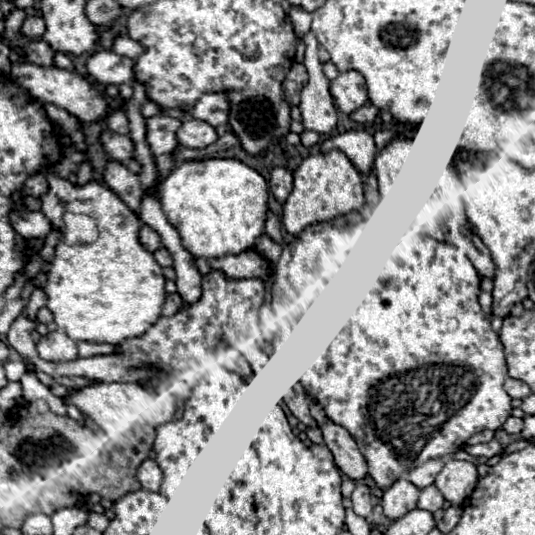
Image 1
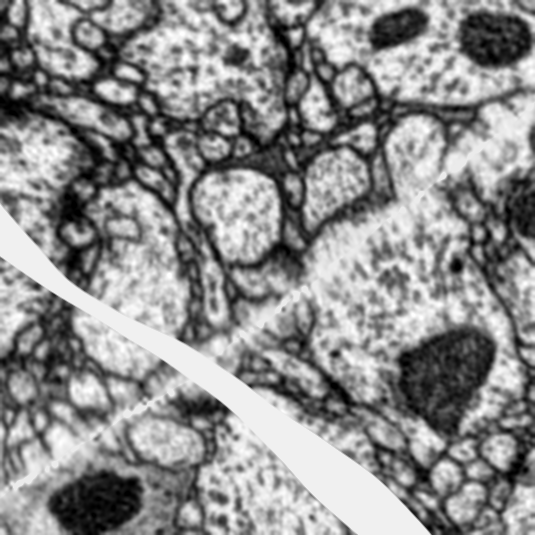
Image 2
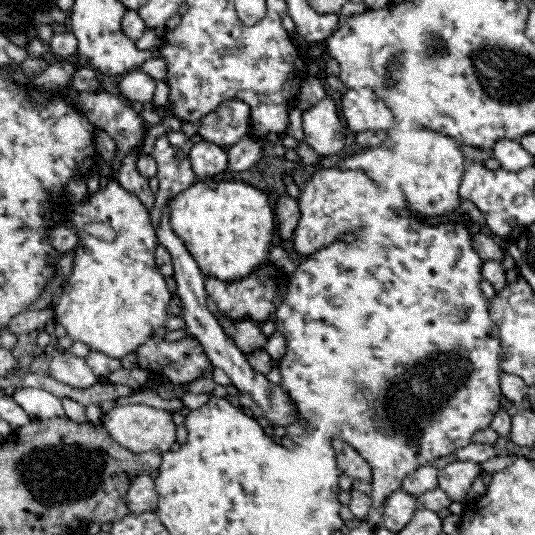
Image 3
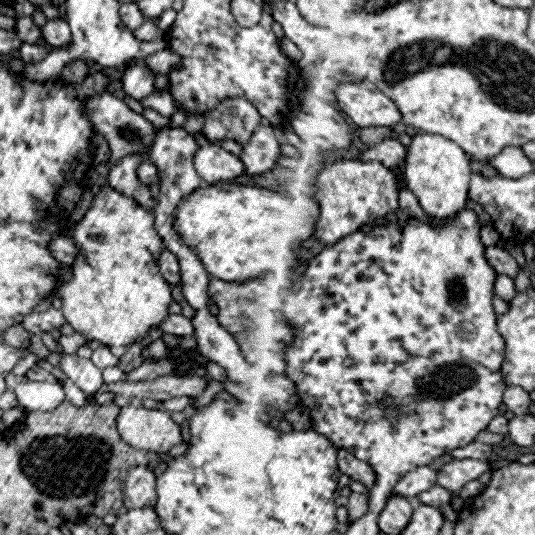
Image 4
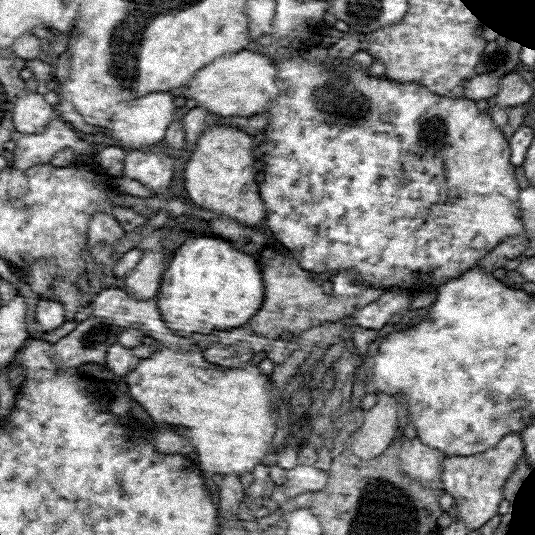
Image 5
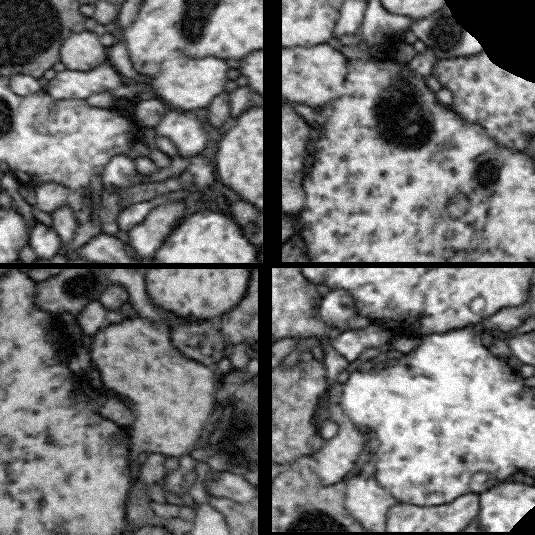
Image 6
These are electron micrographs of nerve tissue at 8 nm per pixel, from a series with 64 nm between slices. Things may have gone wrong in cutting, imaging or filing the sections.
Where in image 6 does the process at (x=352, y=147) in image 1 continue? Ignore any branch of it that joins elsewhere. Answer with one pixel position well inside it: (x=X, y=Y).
(x=239, y=99)

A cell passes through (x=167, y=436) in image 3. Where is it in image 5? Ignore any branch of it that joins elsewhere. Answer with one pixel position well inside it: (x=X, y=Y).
(x=378, y=429)

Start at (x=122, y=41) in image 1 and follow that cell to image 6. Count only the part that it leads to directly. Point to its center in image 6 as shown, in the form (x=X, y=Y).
(x=51, y=194)

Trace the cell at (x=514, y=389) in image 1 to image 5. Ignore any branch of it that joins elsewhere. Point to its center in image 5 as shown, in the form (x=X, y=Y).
(x=483, y=85)

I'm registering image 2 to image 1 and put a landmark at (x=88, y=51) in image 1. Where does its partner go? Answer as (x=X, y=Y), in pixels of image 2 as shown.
(x=86, y=77)

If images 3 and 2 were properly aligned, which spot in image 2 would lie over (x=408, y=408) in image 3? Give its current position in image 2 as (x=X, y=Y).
(x=437, y=388)

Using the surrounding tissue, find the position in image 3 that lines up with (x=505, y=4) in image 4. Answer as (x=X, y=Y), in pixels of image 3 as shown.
(x=502, y=0)

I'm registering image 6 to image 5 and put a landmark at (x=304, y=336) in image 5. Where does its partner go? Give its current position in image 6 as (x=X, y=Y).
(x=279, y=343)

